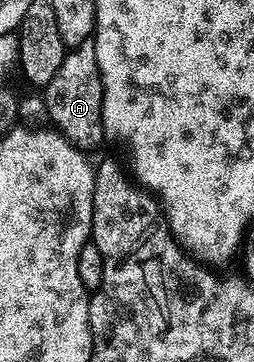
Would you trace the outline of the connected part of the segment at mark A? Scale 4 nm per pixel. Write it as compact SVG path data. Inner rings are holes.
M95 41L72 47L55 76L43 86L46 115L67 141L82 152L90 152L107 138L103 124L103 80L99 60L95 56Z

